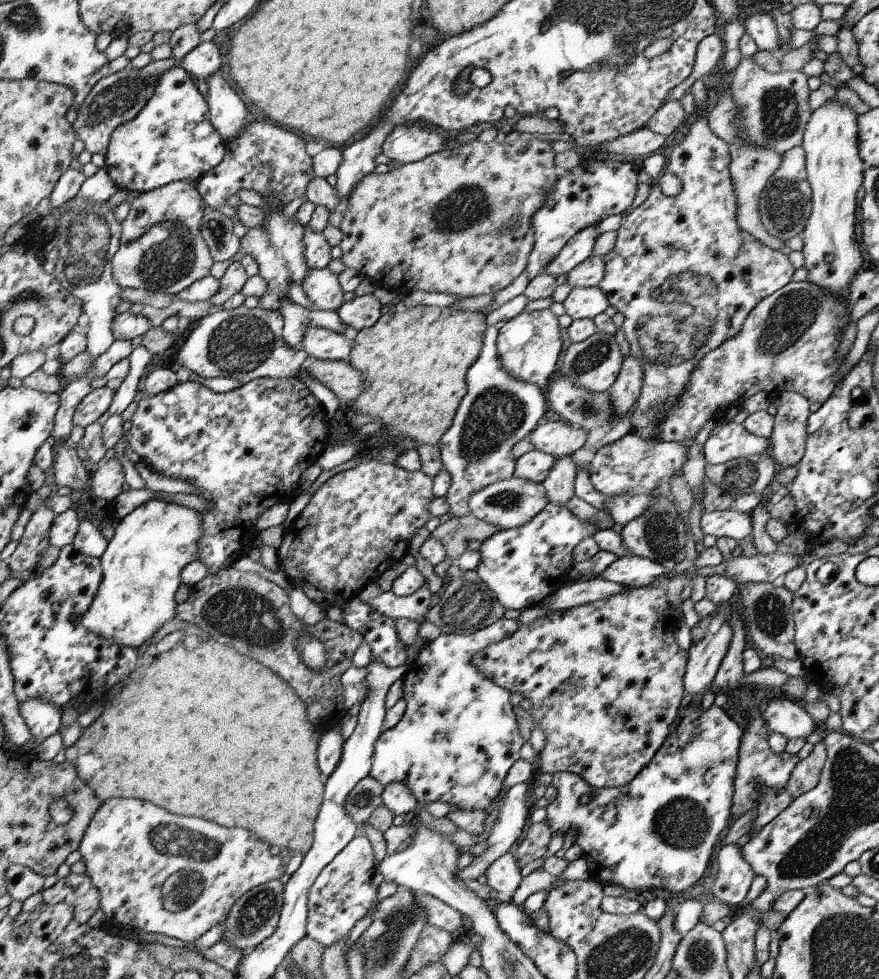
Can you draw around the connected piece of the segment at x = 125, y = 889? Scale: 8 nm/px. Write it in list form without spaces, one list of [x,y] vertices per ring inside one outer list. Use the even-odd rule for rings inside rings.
[[[116,797],[102,802],[82,838],[79,851],[86,865],[85,875],[98,889],[99,908],[106,914],[106,925],[112,930],[119,927],[130,932],[155,932],[190,943],[212,926],[222,924],[235,902],[248,890],[279,880],[284,874],[286,860],[272,856],[268,845],[244,828],[222,828],[202,818],[170,814],[150,801]],[[186,848],[198,848],[198,854],[192,850],[184,854]]]

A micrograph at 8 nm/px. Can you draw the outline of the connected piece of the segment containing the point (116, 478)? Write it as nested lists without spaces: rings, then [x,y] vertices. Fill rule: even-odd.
[[[110,459],[104,466],[100,466],[91,479],[93,497],[99,496],[106,502],[113,502],[122,493],[125,482],[123,466],[115,459]]]

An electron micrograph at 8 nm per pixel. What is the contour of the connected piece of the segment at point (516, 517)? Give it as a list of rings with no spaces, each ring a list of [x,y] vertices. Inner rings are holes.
[[[512,476],[508,480],[491,484],[482,490],[476,491],[476,494],[470,497],[468,506],[476,518],[493,524],[500,531],[507,531],[528,524],[547,507],[548,503],[549,499],[542,483],[517,479]]]

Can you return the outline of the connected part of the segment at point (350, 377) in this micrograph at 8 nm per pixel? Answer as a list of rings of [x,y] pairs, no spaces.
[[[315,359],[306,372],[334,392],[339,400],[352,400],[364,390],[363,374],[350,363]]]

